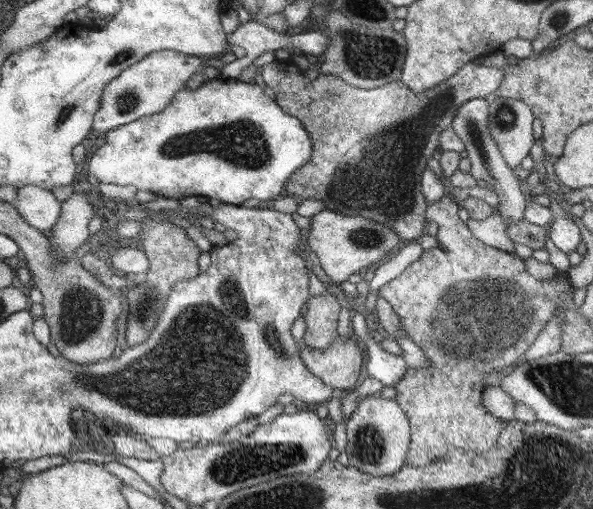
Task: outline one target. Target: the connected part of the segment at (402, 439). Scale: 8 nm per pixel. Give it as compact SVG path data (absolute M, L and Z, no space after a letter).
M379 395L364 397L345 421L345 453L348 463L368 475L384 477L395 474L405 463L411 443L405 412L394 399Z

